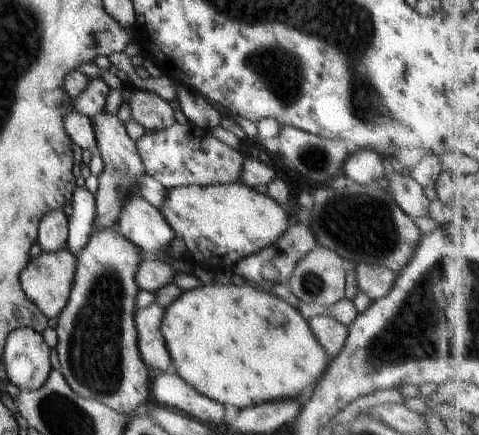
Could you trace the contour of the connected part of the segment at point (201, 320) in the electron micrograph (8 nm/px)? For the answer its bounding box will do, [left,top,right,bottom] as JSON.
[160,282,330,409]

